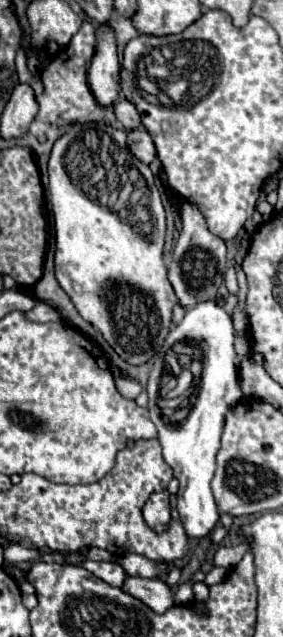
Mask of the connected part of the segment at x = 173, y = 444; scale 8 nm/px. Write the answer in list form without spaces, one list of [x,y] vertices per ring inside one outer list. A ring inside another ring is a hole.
[[[206,299],[190,307],[184,319],[168,333],[162,351],[170,349],[176,341],[196,341],[202,347],[204,355],[204,377],[200,379],[200,393],[196,395],[196,403],[192,405],[190,415],[182,423],[170,423],[162,419],[158,407],[158,383],[163,374],[160,361],[154,363],[150,379],[148,379],[148,411],[150,419],[158,429],[158,441],[164,451],[166,463],[174,469],[174,477],[180,481],[178,489],[178,513],[180,521],[190,539],[204,539],[214,531],[218,523],[218,509],[210,491],[210,479],[216,471],[214,455],[220,447],[220,433],[224,427],[226,411],[242,399],[238,369],[236,369],[236,351],[234,351],[234,327],[232,319],[224,307],[216,299]]]

